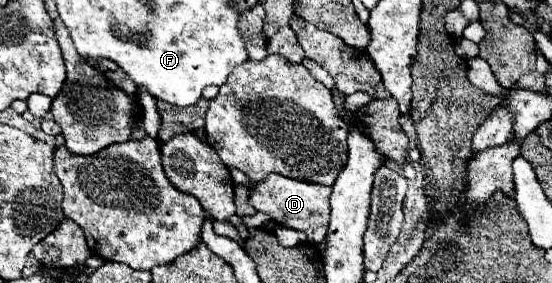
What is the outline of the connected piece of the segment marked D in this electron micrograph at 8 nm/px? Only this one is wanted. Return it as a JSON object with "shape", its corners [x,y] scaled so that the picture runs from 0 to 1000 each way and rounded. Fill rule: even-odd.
{"shape":[[[418,597],[418,625],[426,647],[444,647],[447,661],[455,661],[451,717],[462,731],[462,746],[487,760],[498,788],[505,788],[513,802],[549,816],[563,859],[574,859],[592,830],[600,661],[534,640],[534,633],[513,625],[505,611],[491,611],[473,647],[455,647],[455,633],[447,618],[440,618],[440,604],[433,604],[433,597]]]}

